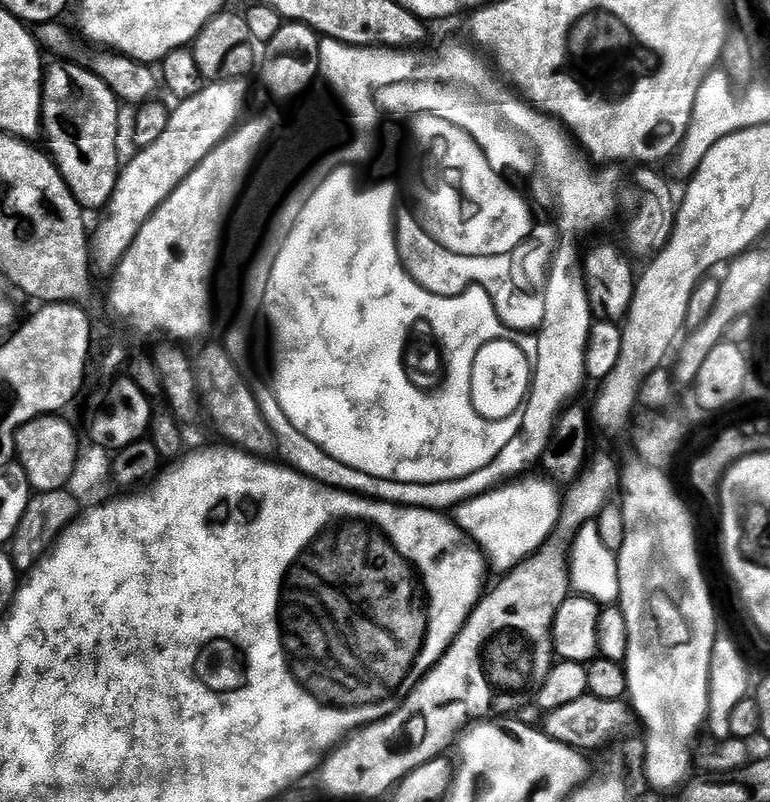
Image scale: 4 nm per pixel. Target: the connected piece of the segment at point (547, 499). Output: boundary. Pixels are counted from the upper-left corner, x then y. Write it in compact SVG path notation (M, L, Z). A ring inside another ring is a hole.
M522 478L494 488L463 503L458 510L458 523L484 552L487 561L507 574L530 557L550 537L560 518L562 496L547 479Z

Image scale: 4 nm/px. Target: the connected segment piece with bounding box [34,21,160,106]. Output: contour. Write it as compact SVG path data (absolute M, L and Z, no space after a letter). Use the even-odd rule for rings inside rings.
M48 21L35 27L34 35L37 43L45 53L50 52L55 59L76 64L94 73L96 77L102 78L123 103L130 103L131 106L139 106L147 103L155 94L156 86L159 87L159 77L154 74L155 69L149 65L132 60L128 56L86 41L81 35L75 34L61 21Z

